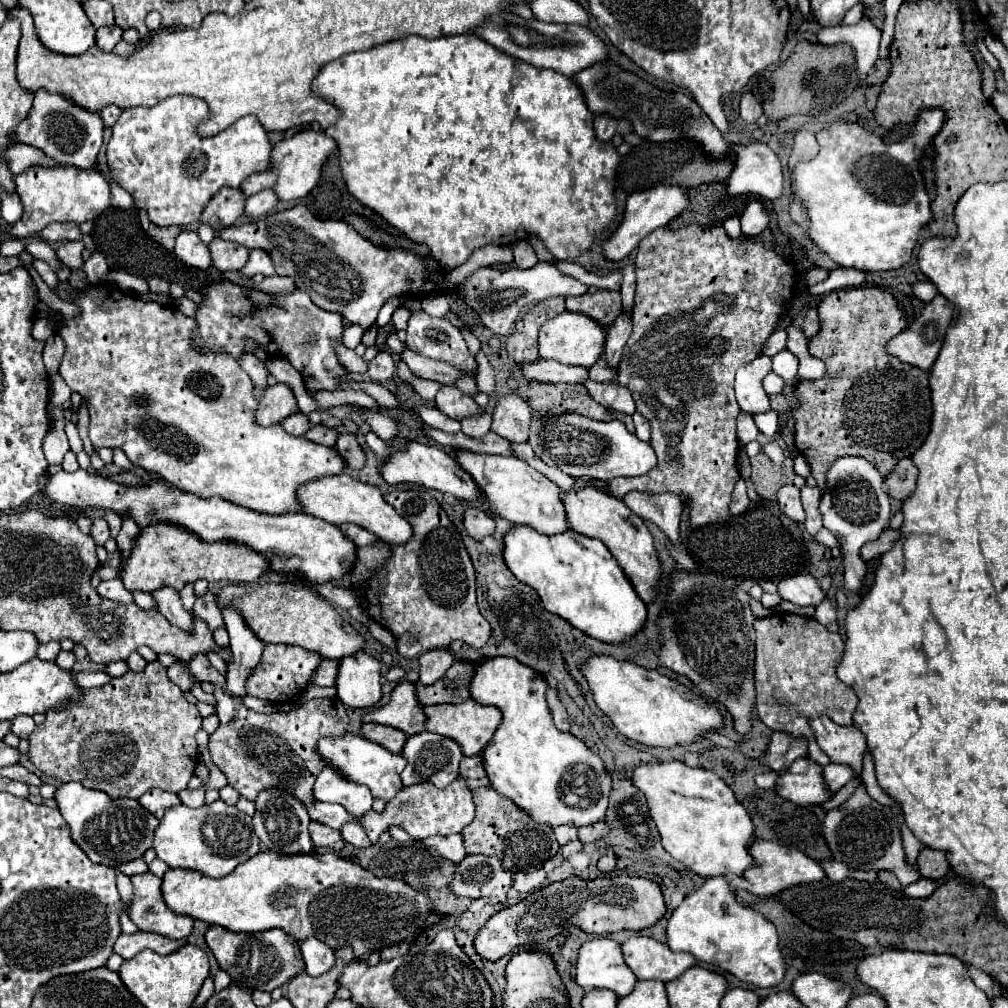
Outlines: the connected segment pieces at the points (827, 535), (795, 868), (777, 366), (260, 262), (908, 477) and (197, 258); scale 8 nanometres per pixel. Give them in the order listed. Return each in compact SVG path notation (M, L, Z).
M822 529L820 533L816 533L816 535L814 535L814 539L816 539L816 541L820 541L820 543L824 543L824 545L826 545L826 547L830 547L830 549L834 549L834 547L838 547L838 549L840 549L838 539L836 539L828 529Z
M758 839L752 843L750 853L756 859L758 867L748 869L742 877L752 885L750 893L754 893L754 895L772 897L772 895L778 895L778 891L786 891L786 887L794 887L794 885L802 885L802 883L820 883L820 879L826 879L826 873L820 867L820 863L806 857L798 849L788 849L778 843Z
M788 349L780 351L778 355L772 357L772 371L780 375L782 379L796 379L798 373L798 357L790 353Z
M260 249L250 251L250 259L248 259L248 263L246 263L246 267L242 271L244 271L246 277L254 277L256 273L262 273L264 277L276 273L270 255L266 251L260 251Z
M902 459L886 479L888 495L894 497L896 501L908 499L910 493L916 489L916 479L918 479L918 469L914 467L912 459Z
M182 231L176 239L176 247L174 247L174 255L196 269L206 269L210 267L210 251L208 245L204 245L198 237L196 231Z

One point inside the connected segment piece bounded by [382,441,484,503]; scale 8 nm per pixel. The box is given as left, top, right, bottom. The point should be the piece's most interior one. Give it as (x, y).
(429, 466)

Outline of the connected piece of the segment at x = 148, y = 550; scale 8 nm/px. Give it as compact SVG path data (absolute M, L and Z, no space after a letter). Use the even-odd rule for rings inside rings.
M154 523L140 531L130 559L124 561L122 583L128 591L154 591L166 585L180 591L196 579L256 583L266 571L270 571L270 563L266 563L266 557L258 555L258 551L250 551L250 547L238 547L236 543L202 543L194 539L194 535L186 535L186 531L178 531L178 527Z

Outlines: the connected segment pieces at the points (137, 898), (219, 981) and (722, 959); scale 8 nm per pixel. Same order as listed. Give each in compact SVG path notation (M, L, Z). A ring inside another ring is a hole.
M150 871L132 875L134 899L130 901L128 915L130 921L140 931L160 933L170 939L184 939L194 929L194 919L186 915L172 913L162 899L162 879Z
M216 969L216 971L212 971L210 975L214 977L214 983L216 983L214 993L216 993L216 991L222 991L222 989L226 989L226 987L230 987L230 983L232 983L232 979L230 979L230 977L226 975L226 971L222 971L222 969Z
M708 879L700 889L690 893L670 915L666 939L672 951L686 951L698 961L712 963L756 987L776 987L786 975L786 961L778 947L774 923L752 907L738 903L726 879Z

